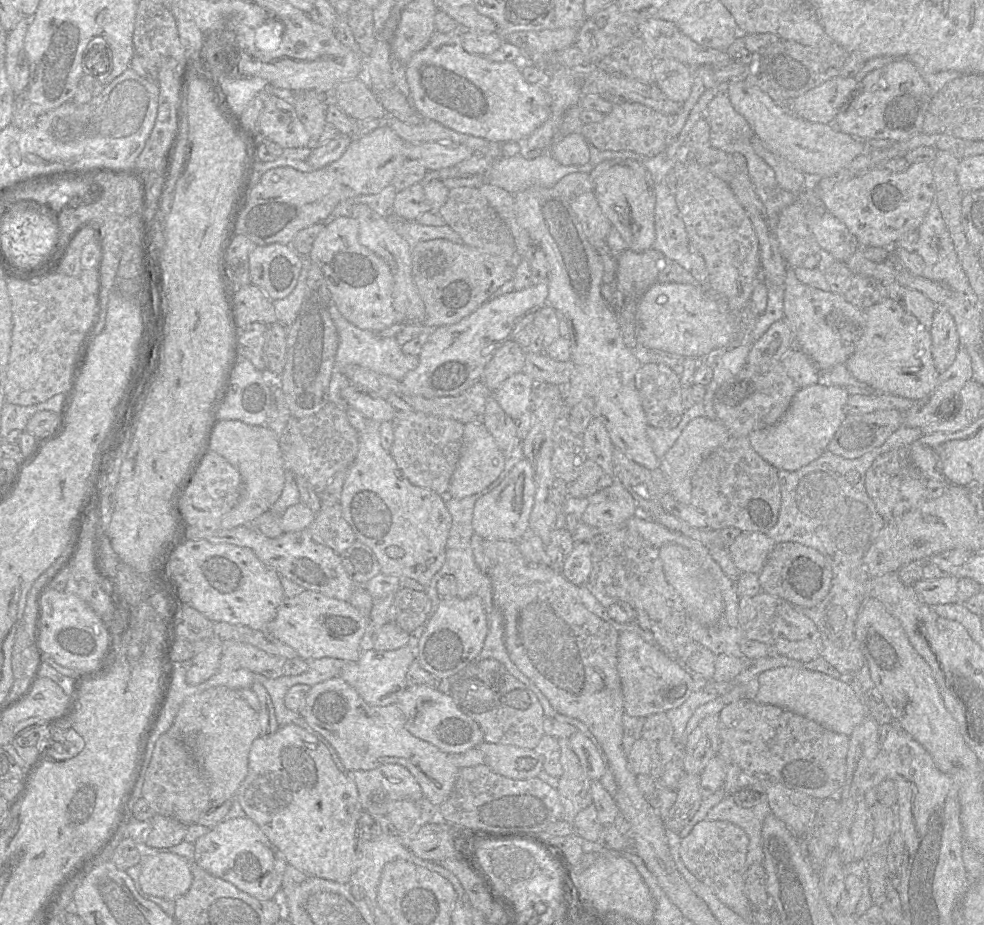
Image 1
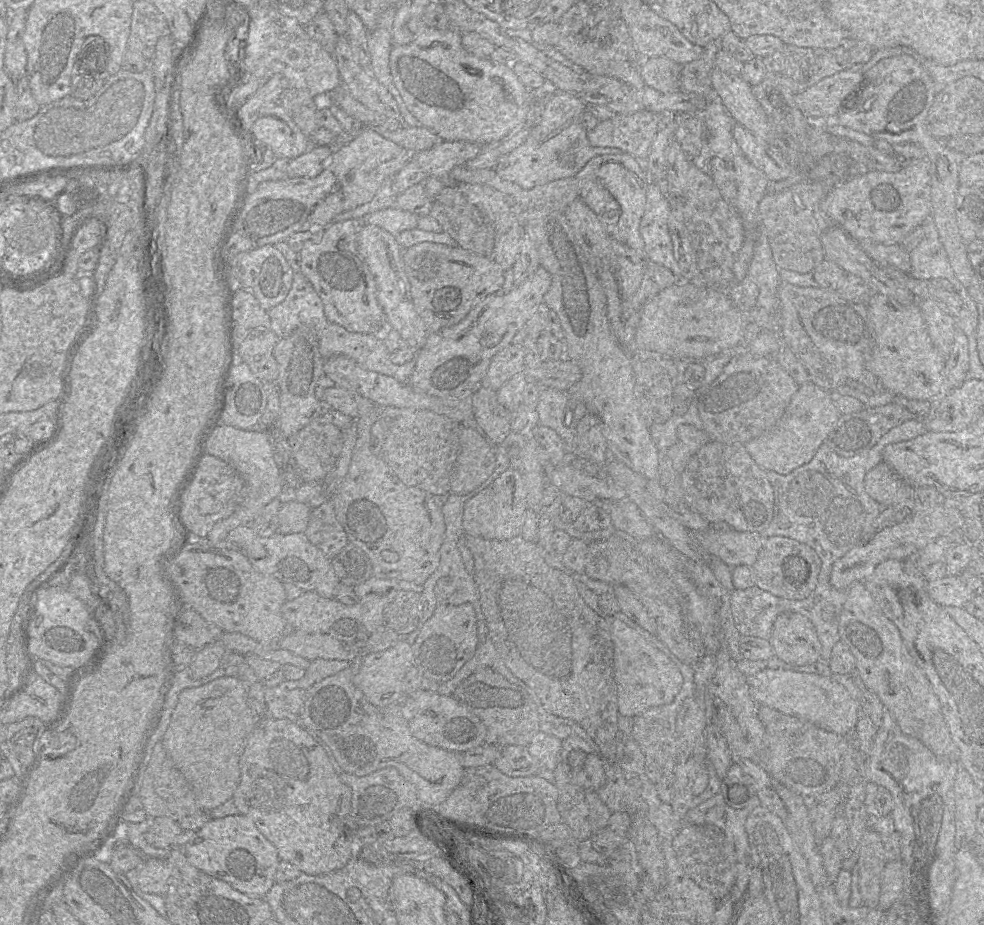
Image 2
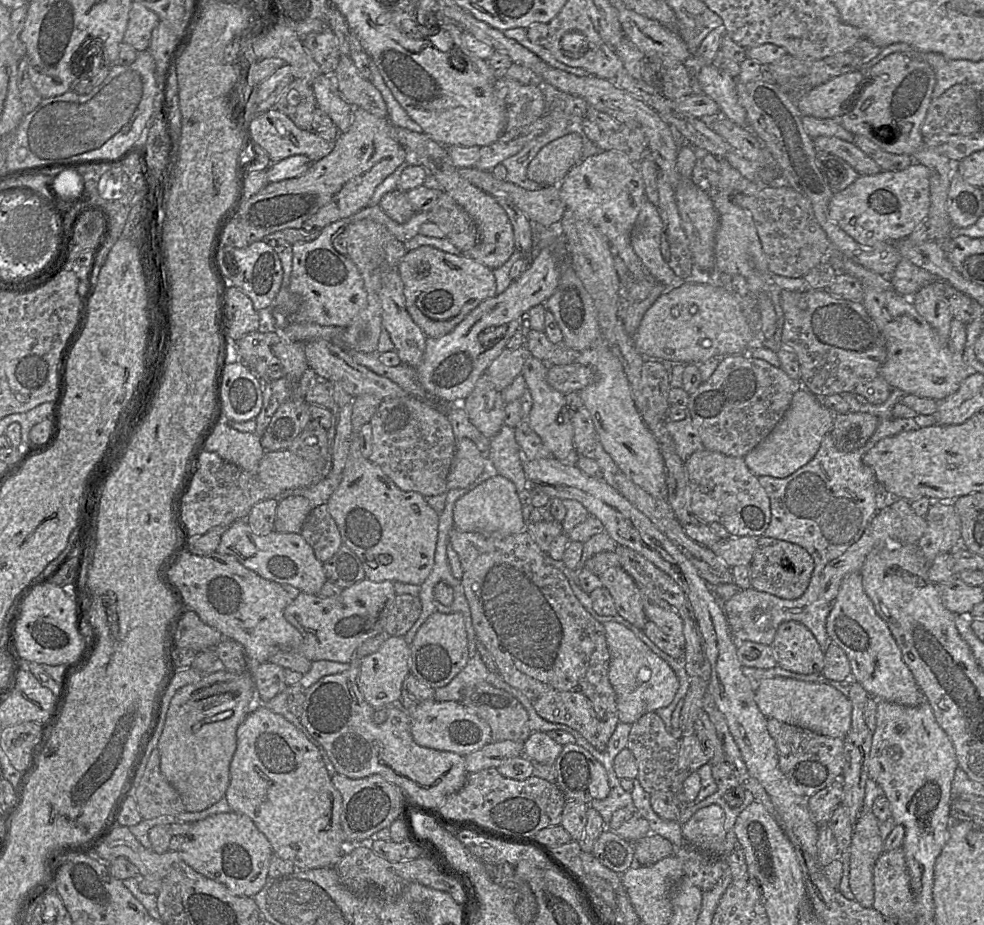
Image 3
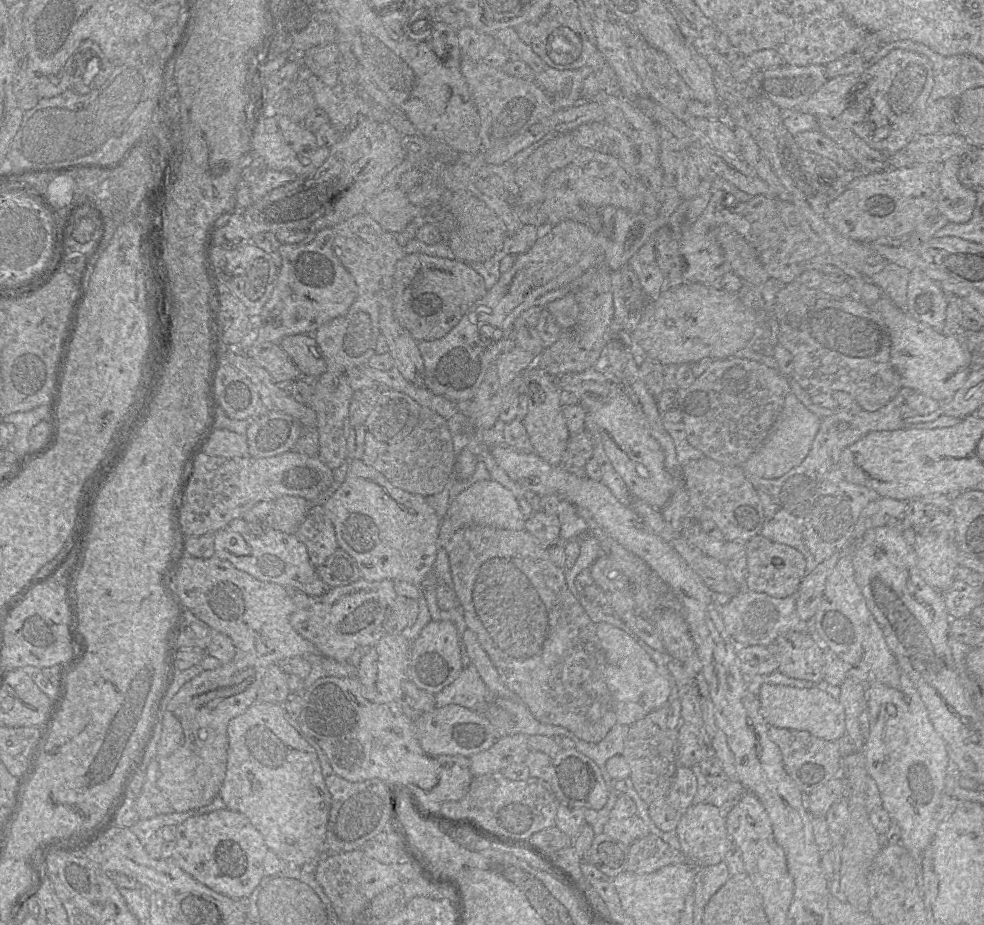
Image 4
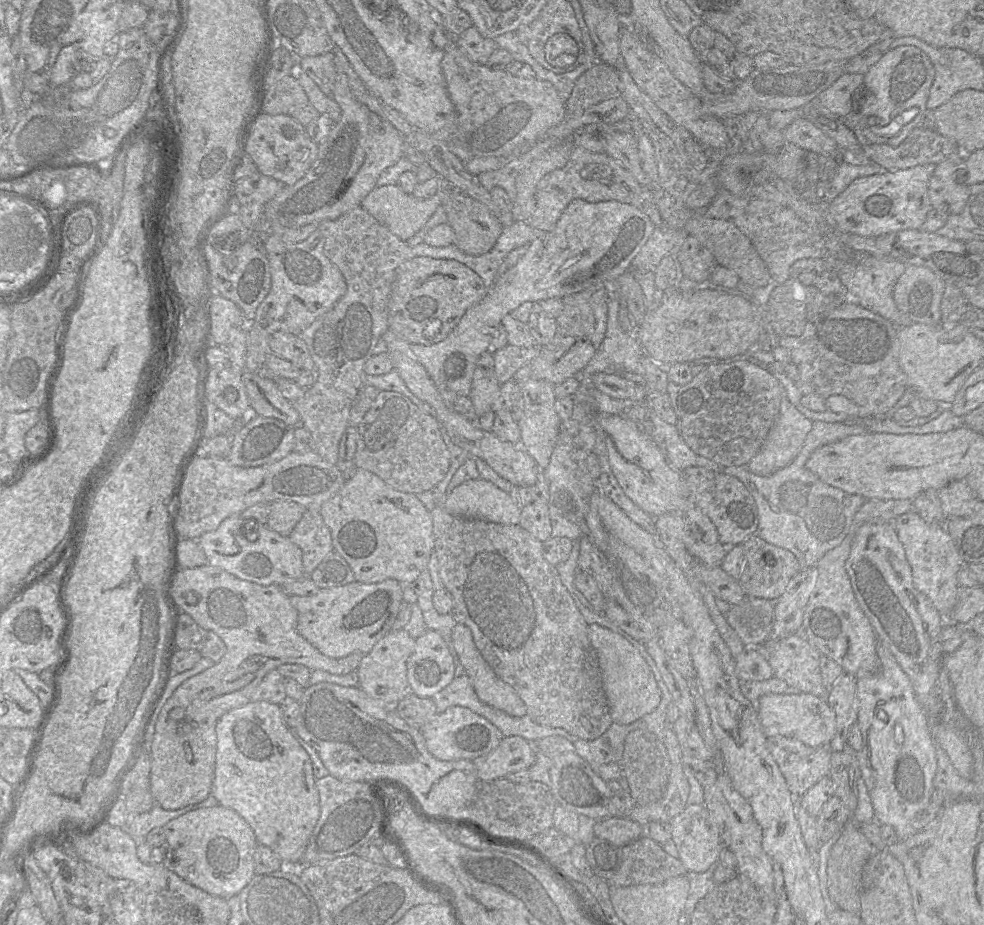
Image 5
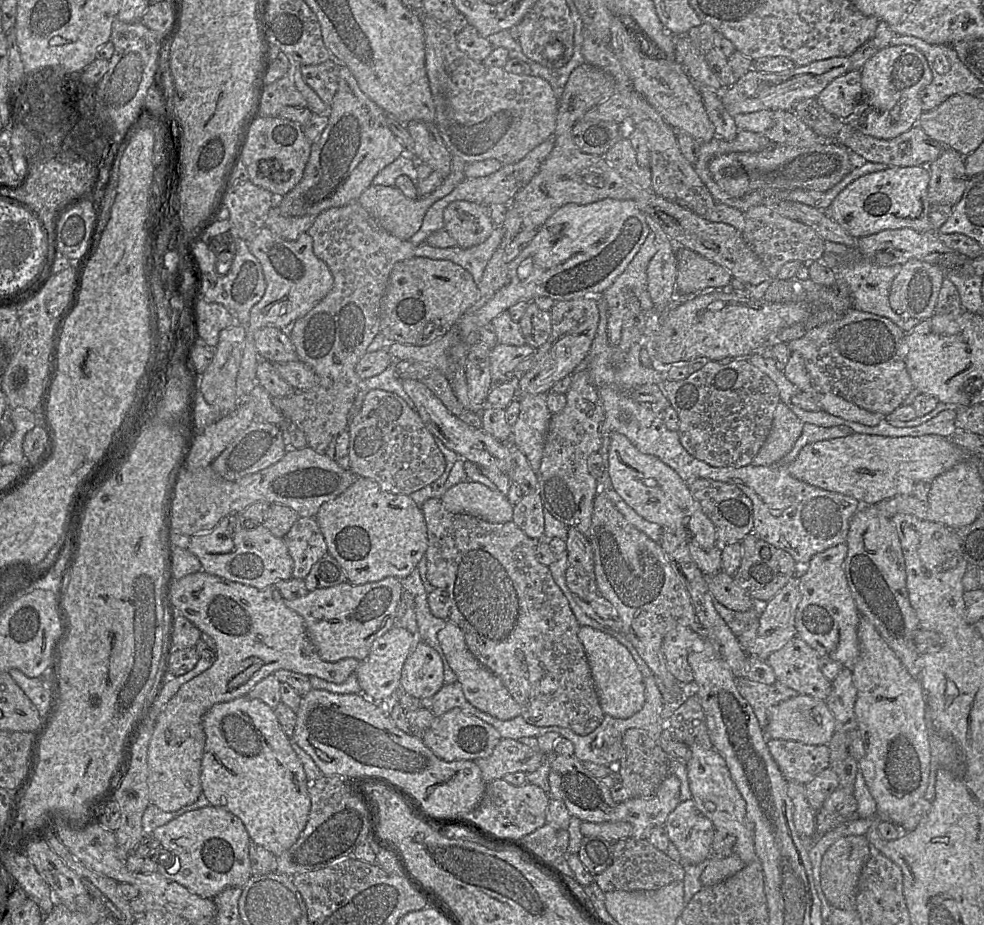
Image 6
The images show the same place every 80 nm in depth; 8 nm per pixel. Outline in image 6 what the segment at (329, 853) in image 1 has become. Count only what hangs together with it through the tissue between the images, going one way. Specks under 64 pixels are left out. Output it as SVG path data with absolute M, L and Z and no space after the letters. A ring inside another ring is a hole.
M240 697L229 702L218 703L212 706L203 716L202 728L205 734L205 745L200 773L202 795L207 799L210 806L223 808L239 818L245 826L253 844L265 848L275 857L281 855L296 842L305 828L310 812L311 801L308 794L309 781L305 775L303 765L293 750L290 739L282 731L274 714L274 710L260 700Z

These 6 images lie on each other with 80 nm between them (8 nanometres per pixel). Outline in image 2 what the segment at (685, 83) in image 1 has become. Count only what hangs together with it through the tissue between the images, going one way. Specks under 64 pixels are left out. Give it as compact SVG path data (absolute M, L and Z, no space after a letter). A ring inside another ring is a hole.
M666 57L641 58L639 73L646 86L663 93L680 90L682 65Z

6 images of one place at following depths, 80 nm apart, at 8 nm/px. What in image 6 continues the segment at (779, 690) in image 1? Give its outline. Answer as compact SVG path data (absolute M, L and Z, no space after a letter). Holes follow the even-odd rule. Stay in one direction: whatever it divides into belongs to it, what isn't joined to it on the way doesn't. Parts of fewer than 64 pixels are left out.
M797 695L773 706L765 728L767 738L800 742L806 745L827 745L835 733L835 718L826 701Z

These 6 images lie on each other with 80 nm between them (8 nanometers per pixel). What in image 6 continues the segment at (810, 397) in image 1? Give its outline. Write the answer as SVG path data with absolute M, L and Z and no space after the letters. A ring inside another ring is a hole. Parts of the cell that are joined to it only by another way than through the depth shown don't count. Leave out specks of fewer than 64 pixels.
M780 401L774 412L771 430L751 464L771 466L780 461L793 449L804 424L785 403Z

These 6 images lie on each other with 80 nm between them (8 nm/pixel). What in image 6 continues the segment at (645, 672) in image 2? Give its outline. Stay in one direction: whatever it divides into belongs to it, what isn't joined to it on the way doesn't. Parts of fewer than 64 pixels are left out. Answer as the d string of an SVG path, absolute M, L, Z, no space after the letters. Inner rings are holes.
M581 627L578 637L585 650L604 714L613 718L627 719L639 712L646 699L645 683L630 651L613 636L591 627Z

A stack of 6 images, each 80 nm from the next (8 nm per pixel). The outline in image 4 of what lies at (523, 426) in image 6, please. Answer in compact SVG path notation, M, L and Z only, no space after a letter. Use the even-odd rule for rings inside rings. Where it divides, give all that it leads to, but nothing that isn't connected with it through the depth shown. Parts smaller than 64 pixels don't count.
M531 366L524 373L519 393L528 397L528 412L522 423L529 435L534 453L551 465L559 465L571 436L562 414L560 388L554 377L537 366Z

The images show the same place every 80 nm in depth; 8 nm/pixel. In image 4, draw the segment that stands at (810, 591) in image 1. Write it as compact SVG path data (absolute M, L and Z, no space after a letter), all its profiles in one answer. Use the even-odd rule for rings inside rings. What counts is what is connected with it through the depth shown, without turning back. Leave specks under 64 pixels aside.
M758 534L746 542L747 575L745 586L754 592L766 593L776 598L786 598L794 595L802 579L806 576L806 560L797 549L774 542Z

